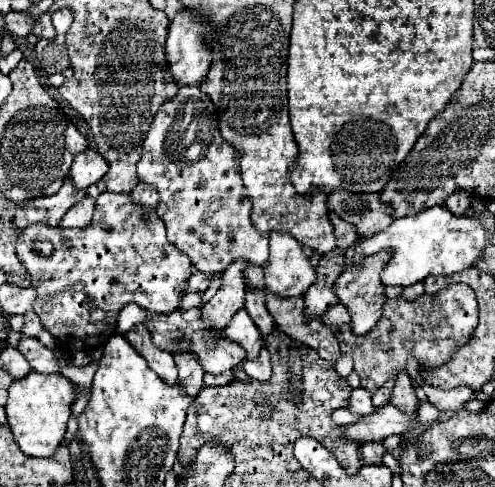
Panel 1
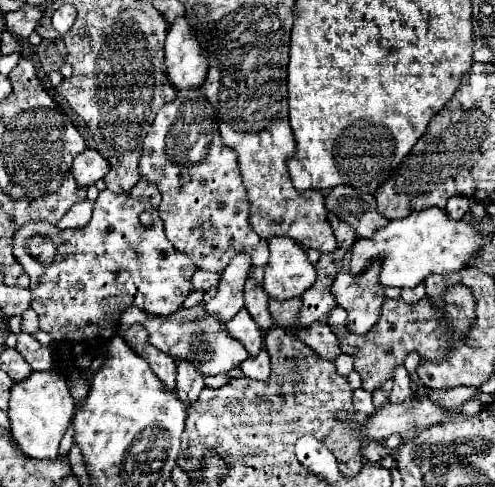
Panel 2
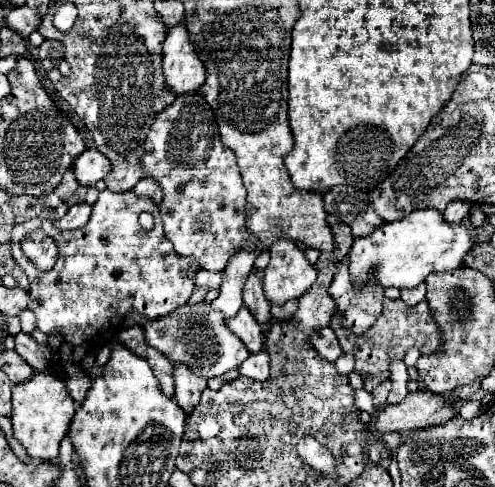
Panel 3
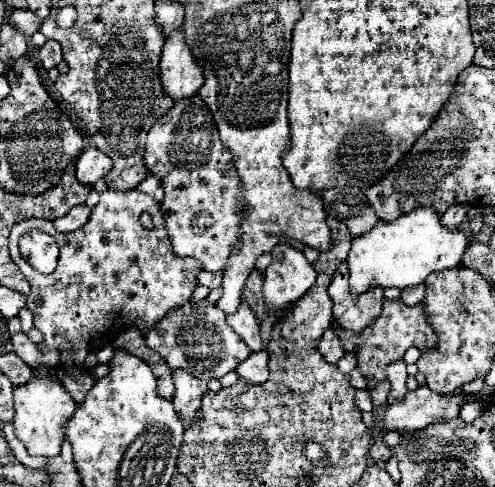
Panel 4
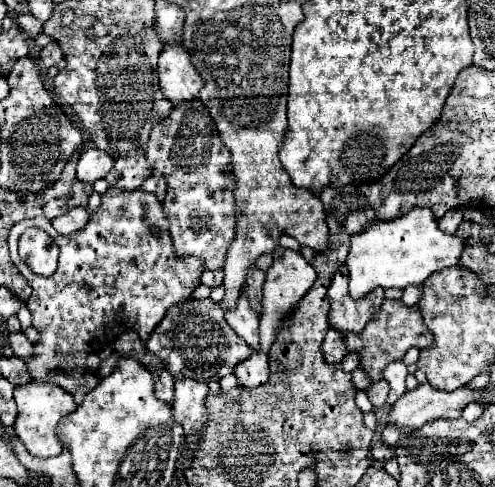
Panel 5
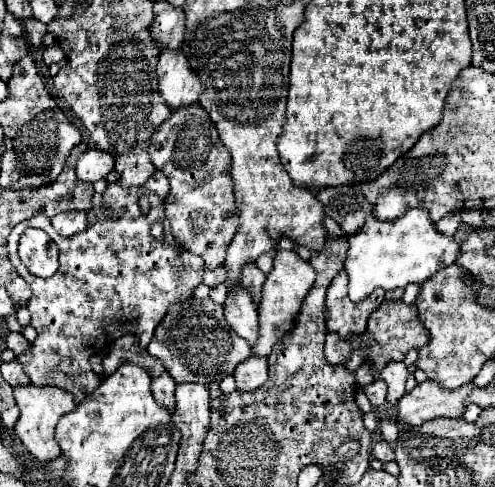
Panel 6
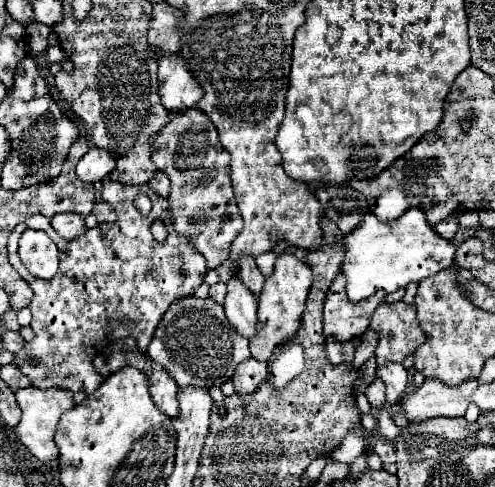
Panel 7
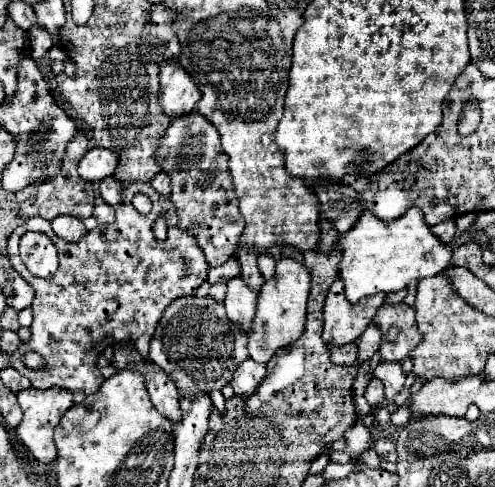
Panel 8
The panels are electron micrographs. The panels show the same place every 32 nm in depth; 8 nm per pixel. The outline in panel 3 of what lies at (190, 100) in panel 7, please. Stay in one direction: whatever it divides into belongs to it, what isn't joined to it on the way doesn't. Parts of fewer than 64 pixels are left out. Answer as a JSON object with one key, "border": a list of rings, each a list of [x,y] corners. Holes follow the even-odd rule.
{"border":[[[178,24],[166,36],[162,48],[162,72],[166,88],[176,96],[198,92],[206,80],[204,64],[200,64],[196,50],[190,46],[184,24]]]}

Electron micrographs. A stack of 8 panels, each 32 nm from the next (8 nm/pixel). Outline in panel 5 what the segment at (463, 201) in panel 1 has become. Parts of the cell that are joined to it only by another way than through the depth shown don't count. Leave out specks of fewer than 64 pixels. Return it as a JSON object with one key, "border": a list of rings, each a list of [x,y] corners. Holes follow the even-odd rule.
{"border":[[[456,208],[456,210],[452,210],[452,212],[446,212],[446,216],[438,220],[440,230],[442,230],[442,232],[448,232],[448,234],[454,234],[456,228],[460,226],[460,222],[462,222],[462,212],[464,212],[464,210],[460,210],[460,208]]]}

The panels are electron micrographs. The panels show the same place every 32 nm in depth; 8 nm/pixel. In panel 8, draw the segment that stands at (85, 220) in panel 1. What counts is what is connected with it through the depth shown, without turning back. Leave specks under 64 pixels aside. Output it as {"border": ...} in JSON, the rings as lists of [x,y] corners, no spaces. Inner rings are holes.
{"border":[[[58,216],[56,220],[52,220],[52,230],[58,238],[66,242],[78,242],[88,232],[82,220],[76,220],[72,216]]]}

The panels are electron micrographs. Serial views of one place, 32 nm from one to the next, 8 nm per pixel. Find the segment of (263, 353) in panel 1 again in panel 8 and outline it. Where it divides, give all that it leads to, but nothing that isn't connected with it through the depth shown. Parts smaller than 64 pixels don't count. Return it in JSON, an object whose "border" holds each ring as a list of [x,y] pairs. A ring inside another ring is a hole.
{"border":[[[246,360],[244,364],[240,364],[240,368],[236,368],[236,374],[234,374],[230,386],[236,396],[252,396],[256,392],[258,384],[264,380],[264,376],[266,376],[264,364]]]}

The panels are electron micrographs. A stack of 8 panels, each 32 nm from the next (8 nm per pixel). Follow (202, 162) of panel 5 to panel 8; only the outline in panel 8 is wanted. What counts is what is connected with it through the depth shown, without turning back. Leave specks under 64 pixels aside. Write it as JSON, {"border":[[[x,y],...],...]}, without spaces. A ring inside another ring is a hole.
{"border":[[[196,112],[172,120],[164,140],[160,140],[158,162],[172,178],[170,200],[178,210],[180,228],[196,236],[210,266],[222,266],[234,254],[236,242],[244,232],[244,218],[238,210],[238,198],[228,170],[228,156],[224,156],[220,144],[220,134]]]}

